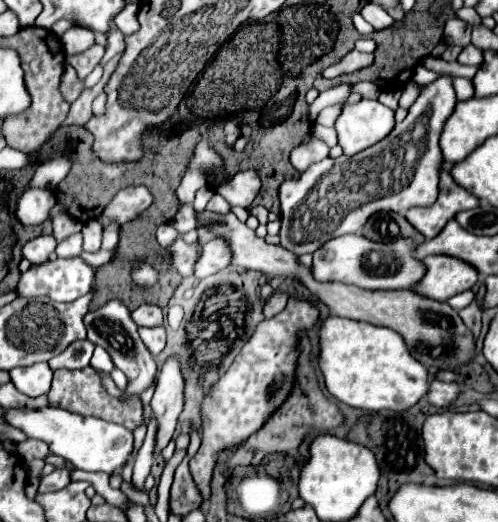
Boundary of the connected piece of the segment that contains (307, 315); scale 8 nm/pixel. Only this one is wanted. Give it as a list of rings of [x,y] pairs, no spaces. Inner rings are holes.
[[[290,297],[288,305],[282,313],[272,319],[262,321],[252,339],[242,347],[240,355],[234,359],[230,371],[214,383],[210,395],[206,397],[204,409],[204,427],[202,427],[202,445],[196,457],[190,461],[190,471],[196,485],[206,499],[210,495],[210,479],[216,465],[216,453],[224,449],[232,449],[236,443],[244,441],[256,429],[260,429],[270,413],[284,403],[294,385],[296,371],[296,333],[310,329],[318,321],[318,311],[306,301]]]

